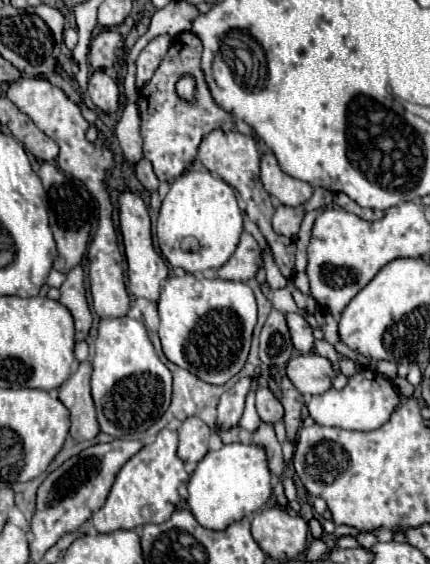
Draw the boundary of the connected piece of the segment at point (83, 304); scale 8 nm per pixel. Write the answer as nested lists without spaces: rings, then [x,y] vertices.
[[[80,265],[66,275],[66,281],[60,287],[60,303],[68,307],[76,321],[76,341],[84,341],[92,327],[92,313],[86,301],[84,271]]]

